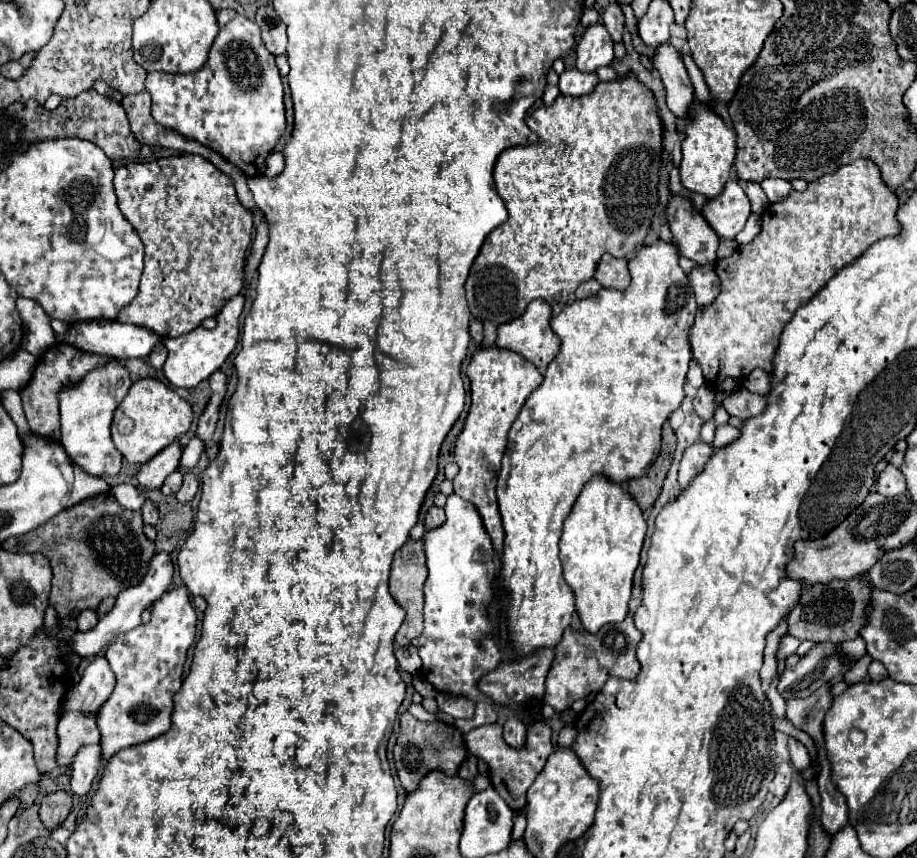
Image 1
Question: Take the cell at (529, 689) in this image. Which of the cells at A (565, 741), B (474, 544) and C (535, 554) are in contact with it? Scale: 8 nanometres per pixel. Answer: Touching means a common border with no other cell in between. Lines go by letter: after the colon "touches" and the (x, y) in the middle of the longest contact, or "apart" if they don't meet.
A: apart
B: touches (481, 677)
C: touches (532, 654)

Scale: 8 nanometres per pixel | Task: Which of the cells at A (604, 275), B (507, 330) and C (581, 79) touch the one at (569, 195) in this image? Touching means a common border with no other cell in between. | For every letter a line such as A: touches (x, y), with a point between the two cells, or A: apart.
A: touches (610, 255)
B: touches (525, 309)
C: touches (581, 95)

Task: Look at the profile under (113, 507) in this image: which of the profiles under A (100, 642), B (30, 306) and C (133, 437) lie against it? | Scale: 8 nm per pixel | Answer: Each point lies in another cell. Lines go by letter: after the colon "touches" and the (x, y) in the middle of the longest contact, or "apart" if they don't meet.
A: touches (140, 580)
B: apart
C: apart

